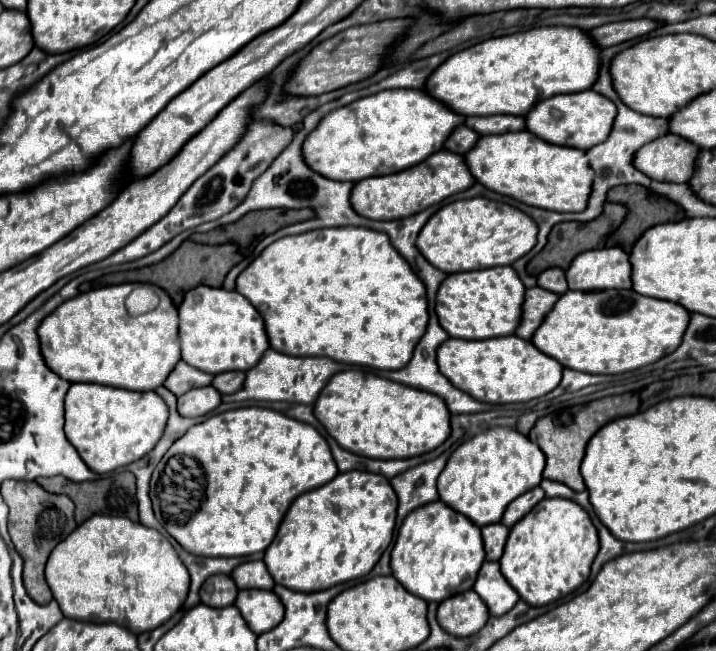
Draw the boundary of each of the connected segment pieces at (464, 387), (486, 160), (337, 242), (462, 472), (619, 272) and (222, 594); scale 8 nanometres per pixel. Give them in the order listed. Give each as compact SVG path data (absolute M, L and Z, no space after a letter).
M502 336L488 340L460 340L448 338L436 350L436 362L440 372L462 392L474 400L490 404L528 402L554 390L562 380L562 366L542 354L532 342L518 336Z
M522 130L502 136L480 136L478 144L464 154L464 160L476 182L522 204L556 212L582 212L586 208L592 172L582 150L548 144Z
M340 226L340 228L322 228L322 230L310 230L298 236L284 236L276 242L272 242L268 248L260 252L258 258L254 258L248 268L240 272L236 278L236 292L240 292L244 298L250 300L250 304L262 314L266 334L270 348L278 352L286 352L290 356L326 356L332 360L338 360L342 364L352 366L366 366L376 370L394 370L406 366L406 360L410 360L410 352L414 352L414 344L422 338L422 332L426 330L428 320L428 302L426 302L426 288L418 280L418 276L412 272L410 264L398 254L398 250L390 244L388 234L368 230L368 228L354 228L354 226Z
M496 426L460 444L438 476L438 496L444 504L470 518L476 526L500 522L506 506L522 492L540 484L544 452L514 428Z
M602 248L578 254L566 270L570 290L632 288L630 258L622 248Z
M226 574L210 576L200 588L200 602L210 608L230 606L230 604L234 604L236 596L238 596L238 588L236 588L234 580Z

